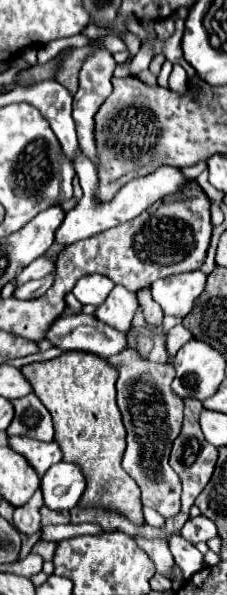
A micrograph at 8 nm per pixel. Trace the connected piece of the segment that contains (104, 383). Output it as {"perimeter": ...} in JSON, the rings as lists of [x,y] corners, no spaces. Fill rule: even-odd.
{"perimeter":[[[65,352],[63,356],[51,360],[51,362],[35,362],[21,368],[21,374],[31,384],[37,398],[43,402],[43,406],[49,408],[49,414],[53,418],[55,426],[55,442],[59,444],[63,452],[63,462],[73,462],[81,468],[85,476],[85,492],[79,500],[81,508],[107,508],[113,512],[119,512],[127,520],[143,526],[143,506],[139,498],[139,488],[135,480],[123,470],[121,458],[125,452],[125,428],[121,422],[121,412],[115,402],[115,380],[117,370],[107,364],[107,360],[87,354],[87,352]]]}

